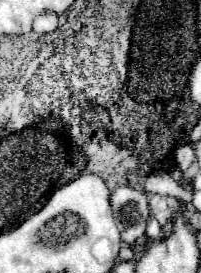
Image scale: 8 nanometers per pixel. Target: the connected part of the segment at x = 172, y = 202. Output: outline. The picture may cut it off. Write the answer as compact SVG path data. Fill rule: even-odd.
M153 194L151 200L149 200L149 208L151 208L151 214L155 216L155 220L165 226L175 210L179 208L179 198L173 198L173 196L159 196L159 194Z

